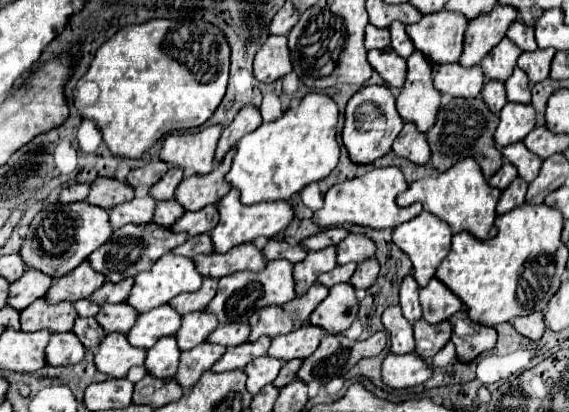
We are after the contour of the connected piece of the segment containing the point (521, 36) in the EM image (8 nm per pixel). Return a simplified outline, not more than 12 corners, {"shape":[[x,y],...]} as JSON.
{"shape":[[510,25],[506,37],[522,51],[538,49],[534,27]]}

